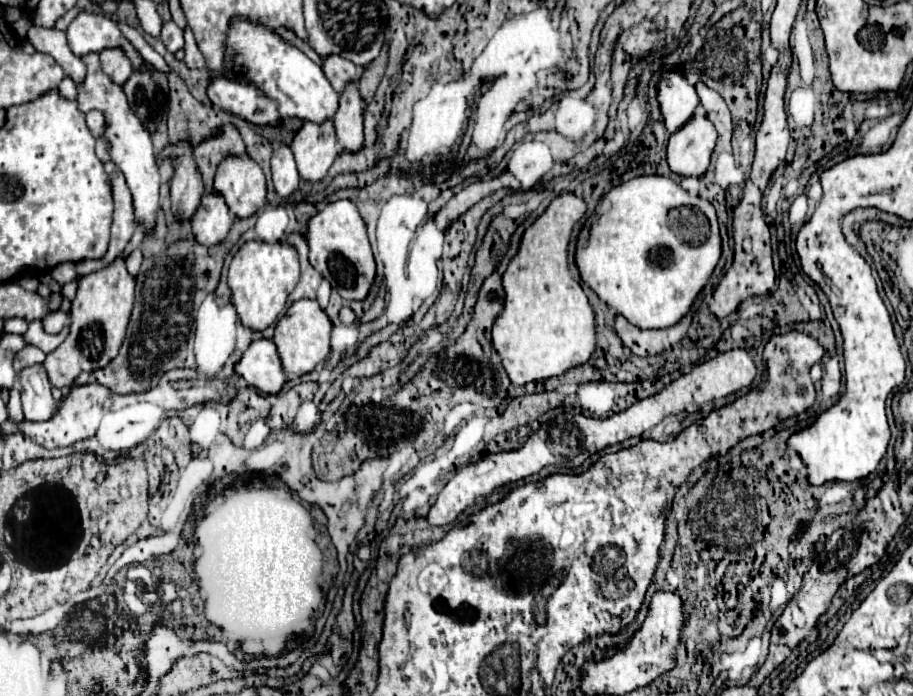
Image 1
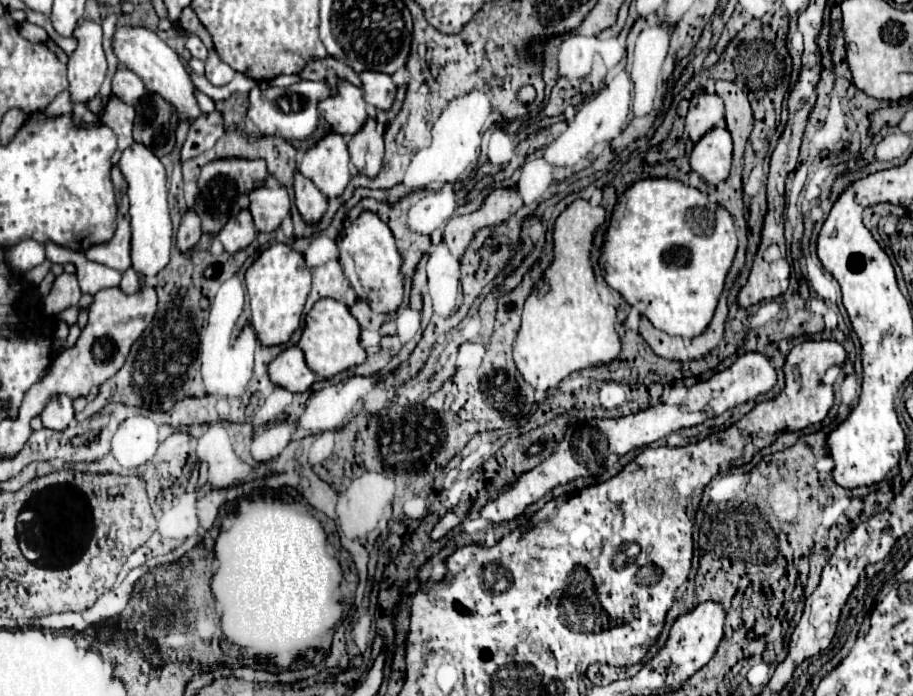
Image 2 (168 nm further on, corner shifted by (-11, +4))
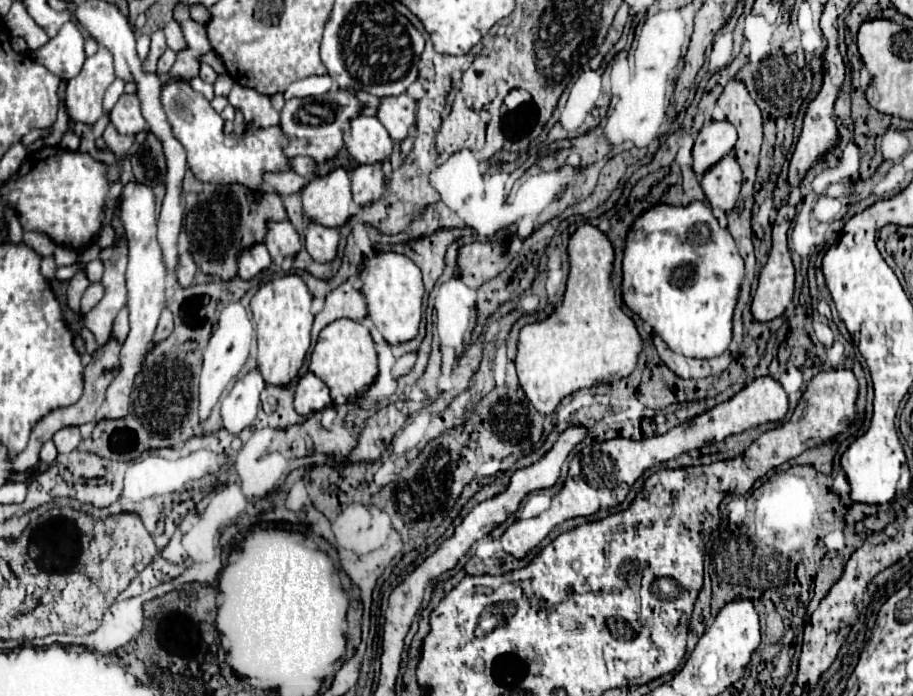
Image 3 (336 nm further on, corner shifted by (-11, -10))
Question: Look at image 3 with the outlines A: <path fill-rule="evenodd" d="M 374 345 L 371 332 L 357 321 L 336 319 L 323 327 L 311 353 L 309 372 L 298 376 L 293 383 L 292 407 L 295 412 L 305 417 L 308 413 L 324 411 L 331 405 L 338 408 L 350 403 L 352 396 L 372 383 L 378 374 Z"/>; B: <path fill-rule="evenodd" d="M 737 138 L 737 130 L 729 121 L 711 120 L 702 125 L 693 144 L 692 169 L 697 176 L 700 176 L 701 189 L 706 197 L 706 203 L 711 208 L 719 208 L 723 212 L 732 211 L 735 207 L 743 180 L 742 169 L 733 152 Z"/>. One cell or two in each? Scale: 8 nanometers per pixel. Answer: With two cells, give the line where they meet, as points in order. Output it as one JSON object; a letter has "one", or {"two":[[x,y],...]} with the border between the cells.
{"A":{"two":[[309,372],[312,372],[327,387],[333,404]]},"B":{"two":[[732,151],[719,158],[702,176]]}}

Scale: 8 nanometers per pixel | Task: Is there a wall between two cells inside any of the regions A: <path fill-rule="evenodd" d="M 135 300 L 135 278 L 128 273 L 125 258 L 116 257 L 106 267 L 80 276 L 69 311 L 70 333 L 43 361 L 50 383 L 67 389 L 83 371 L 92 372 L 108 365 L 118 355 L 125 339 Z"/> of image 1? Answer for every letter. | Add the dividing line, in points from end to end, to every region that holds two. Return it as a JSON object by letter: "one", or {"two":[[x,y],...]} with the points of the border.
{"A":"one"}

